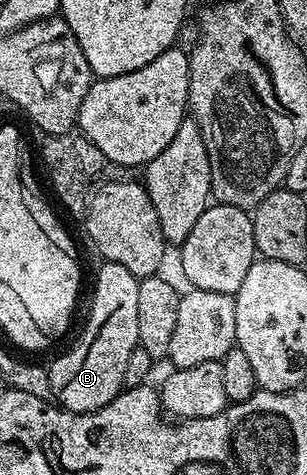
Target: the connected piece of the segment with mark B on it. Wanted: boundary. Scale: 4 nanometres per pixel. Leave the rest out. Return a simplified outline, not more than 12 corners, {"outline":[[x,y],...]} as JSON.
{"outline":[[104,261],[79,339],[49,362],[51,398],[105,408],[139,346],[129,268]]}

